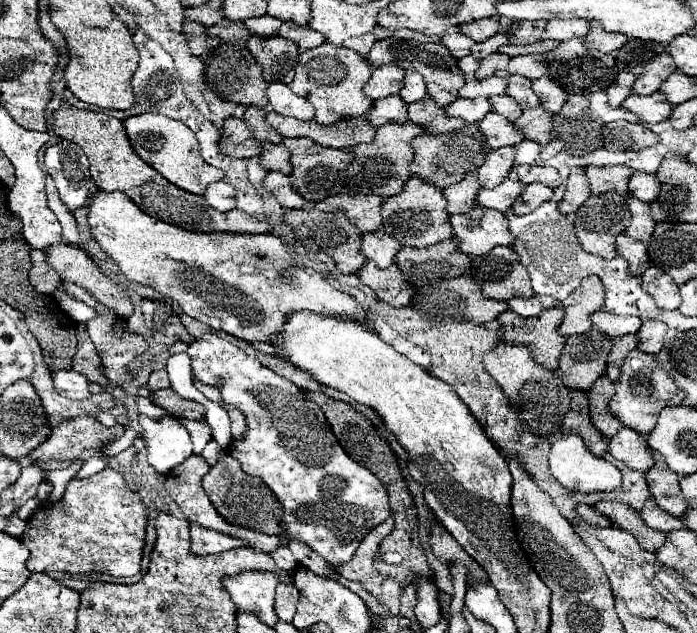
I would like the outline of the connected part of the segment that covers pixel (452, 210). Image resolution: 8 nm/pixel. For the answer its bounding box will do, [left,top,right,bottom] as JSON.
[441,171,481,215]

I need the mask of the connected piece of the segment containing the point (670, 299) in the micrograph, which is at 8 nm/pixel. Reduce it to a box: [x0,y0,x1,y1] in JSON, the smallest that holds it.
[641,267,681,311]

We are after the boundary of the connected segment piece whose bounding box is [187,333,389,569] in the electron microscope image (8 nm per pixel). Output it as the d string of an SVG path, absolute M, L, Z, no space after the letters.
M207 333L201 339L191 341L187 353L191 357L193 377L201 383L215 385L221 393L221 403L233 405L245 415L247 419L245 437L233 439L225 451L239 461L241 469L247 475L259 477L273 489L273 493L283 505L285 533L295 541L301 541L307 547L311 547L317 555L321 555L329 563L331 569L337 569L347 561L351 561L363 537L389 517L387 491L381 485L381 481L369 469L355 463L341 449L319 405L309 401L307 395L289 379L263 367L257 359L245 355L237 345L217 337L215 333Z

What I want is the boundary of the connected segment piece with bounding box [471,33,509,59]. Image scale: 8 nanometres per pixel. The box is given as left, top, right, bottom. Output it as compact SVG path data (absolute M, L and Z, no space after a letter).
M497 33L497 35L493 35L491 39L487 39L487 41L483 41L483 43L475 43L475 45L471 47L471 55L477 57L477 59L485 59L487 55L495 53L501 45L507 45L507 43L509 43L507 37L501 35L501 33Z

